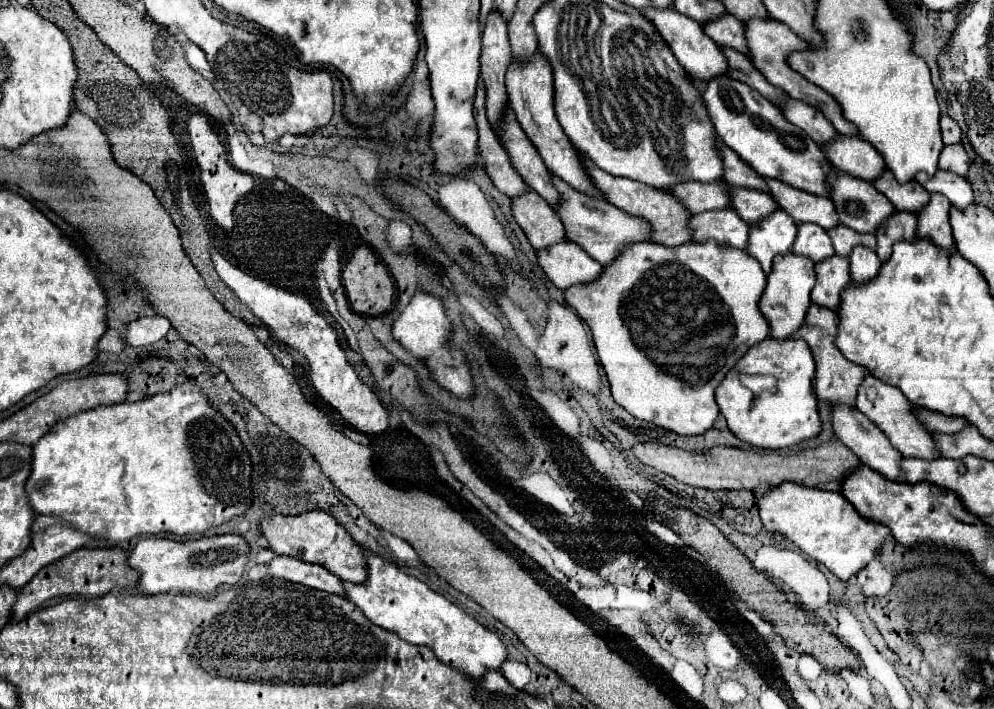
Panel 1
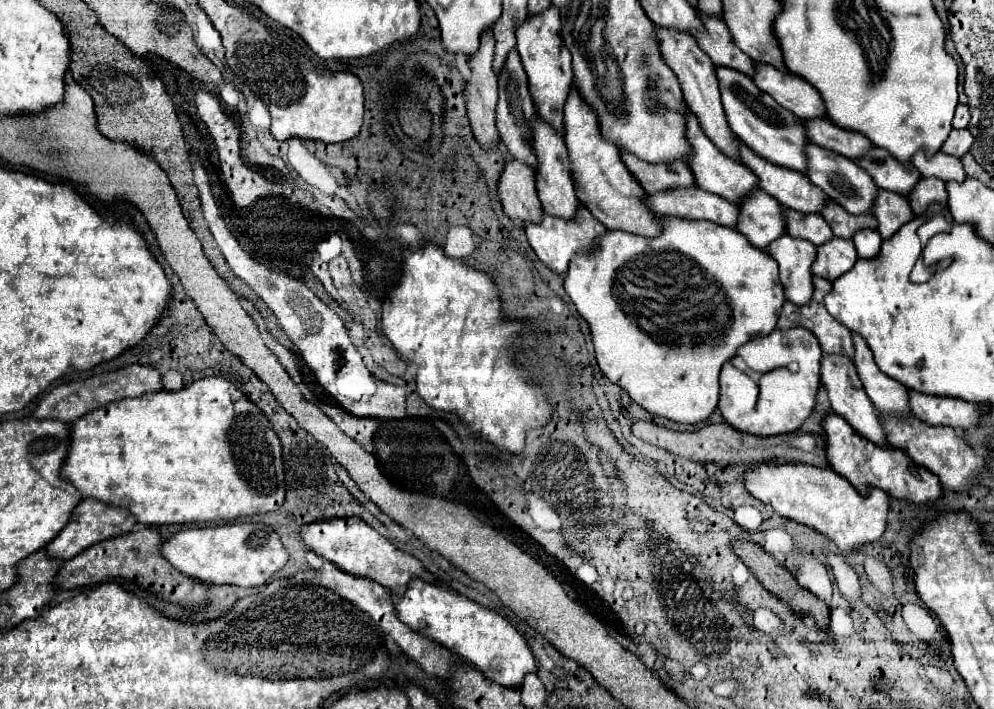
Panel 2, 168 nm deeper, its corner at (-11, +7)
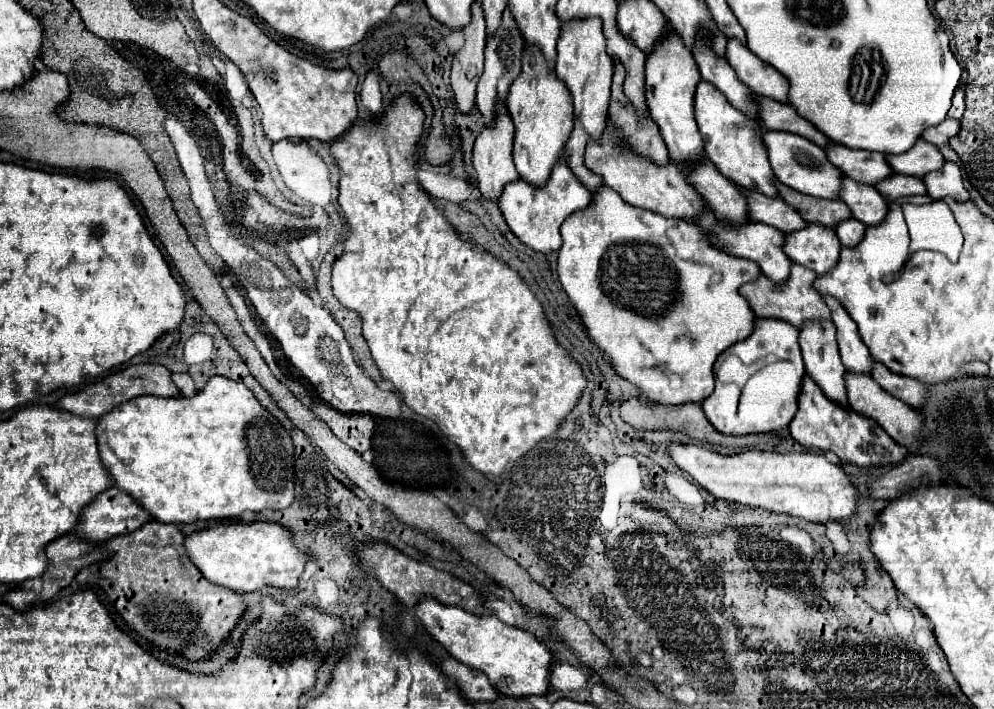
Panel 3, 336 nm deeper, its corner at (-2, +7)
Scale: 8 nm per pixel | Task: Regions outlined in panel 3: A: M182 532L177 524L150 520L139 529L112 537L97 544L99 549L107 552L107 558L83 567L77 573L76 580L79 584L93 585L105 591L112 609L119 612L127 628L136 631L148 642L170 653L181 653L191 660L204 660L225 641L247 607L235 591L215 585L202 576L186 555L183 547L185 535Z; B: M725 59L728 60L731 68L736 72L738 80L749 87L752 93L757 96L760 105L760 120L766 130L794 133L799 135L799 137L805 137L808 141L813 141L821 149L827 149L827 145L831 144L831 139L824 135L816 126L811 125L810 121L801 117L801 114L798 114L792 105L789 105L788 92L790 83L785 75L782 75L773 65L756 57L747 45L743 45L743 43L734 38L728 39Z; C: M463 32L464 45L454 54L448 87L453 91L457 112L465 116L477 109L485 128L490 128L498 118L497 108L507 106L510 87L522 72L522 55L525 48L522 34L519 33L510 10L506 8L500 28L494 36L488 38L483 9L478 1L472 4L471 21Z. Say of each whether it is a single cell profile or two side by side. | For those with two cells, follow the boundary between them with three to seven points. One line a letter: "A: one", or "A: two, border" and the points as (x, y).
A: one
B: two, border (757, 96), (766, 96), (788, 104)
C: two, border (488, 38), (484, 50), (484, 67), (476, 83), (474, 97), (474, 106), (476, 108)

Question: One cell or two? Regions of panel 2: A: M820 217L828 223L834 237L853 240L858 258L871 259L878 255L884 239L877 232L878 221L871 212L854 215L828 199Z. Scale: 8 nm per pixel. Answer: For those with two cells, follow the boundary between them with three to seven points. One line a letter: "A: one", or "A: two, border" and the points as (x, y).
A: two, border (876, 230), (873, 228), (861, 228), (852, 235), (852, 238)

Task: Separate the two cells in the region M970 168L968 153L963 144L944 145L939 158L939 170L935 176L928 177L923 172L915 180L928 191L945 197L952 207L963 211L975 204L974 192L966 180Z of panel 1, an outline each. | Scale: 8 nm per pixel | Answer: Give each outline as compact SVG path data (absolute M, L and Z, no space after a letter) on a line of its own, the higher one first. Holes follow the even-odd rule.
M963 144L944 145L939 158L939 169L966 178L969 168L969 156Z
M939 169L935 176L928 177L923 172L915 176L915 180L928 191L928 193L938 193L945 197L952 207L963 211L965 208L975 204L974 192L966 178L953 175L949 171Z

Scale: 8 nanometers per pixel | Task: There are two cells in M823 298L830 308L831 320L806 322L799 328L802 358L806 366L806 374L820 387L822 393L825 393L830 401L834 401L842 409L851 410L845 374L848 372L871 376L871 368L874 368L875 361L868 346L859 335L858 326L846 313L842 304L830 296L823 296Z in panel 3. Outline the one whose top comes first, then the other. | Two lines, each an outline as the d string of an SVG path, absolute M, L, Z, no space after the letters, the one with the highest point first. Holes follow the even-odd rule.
M830 296L823 298L831 311L831 322L837 331L837 344L844 368L848 373L871 376L875 361L868 346L862 341L855 321L852 321L839 301Z
M831 320L806 322L799 328L799 331L799 343L806 366L806 374L820 387L822 393L825 393L830 401L834 401L842 409L851 410L845 384L847 371L842 364L837 344L837 331L833 322Z

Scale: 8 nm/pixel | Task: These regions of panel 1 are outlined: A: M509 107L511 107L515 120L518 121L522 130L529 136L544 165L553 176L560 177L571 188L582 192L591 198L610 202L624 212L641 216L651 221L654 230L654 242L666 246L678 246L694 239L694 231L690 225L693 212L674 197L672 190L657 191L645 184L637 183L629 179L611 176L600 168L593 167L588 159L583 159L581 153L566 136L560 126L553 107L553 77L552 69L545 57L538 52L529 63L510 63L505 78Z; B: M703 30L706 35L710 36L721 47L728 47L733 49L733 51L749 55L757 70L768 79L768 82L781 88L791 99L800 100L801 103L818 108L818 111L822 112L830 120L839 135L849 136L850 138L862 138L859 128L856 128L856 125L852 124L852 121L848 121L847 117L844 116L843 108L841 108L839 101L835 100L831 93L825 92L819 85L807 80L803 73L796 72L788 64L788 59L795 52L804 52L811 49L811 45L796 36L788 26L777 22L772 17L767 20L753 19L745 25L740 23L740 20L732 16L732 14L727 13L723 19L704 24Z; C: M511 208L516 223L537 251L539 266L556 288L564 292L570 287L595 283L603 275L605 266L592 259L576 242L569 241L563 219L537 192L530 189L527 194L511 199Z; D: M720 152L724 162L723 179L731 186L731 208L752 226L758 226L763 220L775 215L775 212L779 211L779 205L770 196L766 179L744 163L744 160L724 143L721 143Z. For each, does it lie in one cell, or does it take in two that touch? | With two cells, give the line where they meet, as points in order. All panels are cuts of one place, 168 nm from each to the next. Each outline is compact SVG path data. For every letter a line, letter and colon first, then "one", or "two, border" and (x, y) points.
A: two, border (584, 159), (583, 166), (589, 178), (604, 193), (606, 200)
B: two, border (745, 25), (744, 32), (749, 54)
C: two, border (568, 241), (554, 243), (537, 251)
D: two, border (731, 187), (746, 187), (768, 193)

